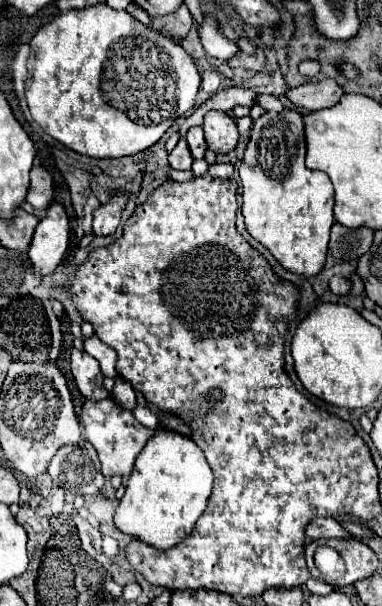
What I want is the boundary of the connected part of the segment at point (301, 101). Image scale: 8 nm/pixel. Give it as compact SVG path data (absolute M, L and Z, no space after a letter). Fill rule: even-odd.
M322 79L322 81L306 81L294 89L288 89L284 95L296 109L320 111L334 107L344 95L344 91L340 85L336 85L334 79Z

